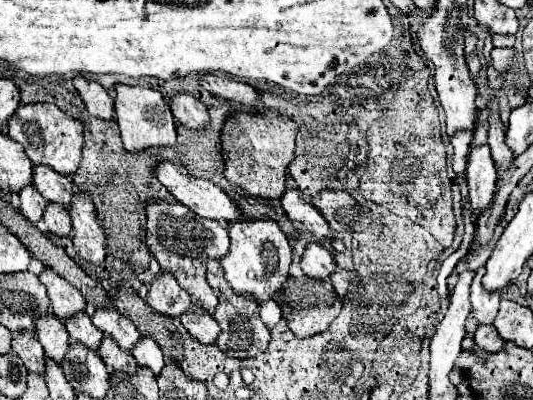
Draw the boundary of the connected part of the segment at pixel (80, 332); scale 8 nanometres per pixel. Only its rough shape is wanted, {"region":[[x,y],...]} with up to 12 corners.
{"region":[[86,311],[66,321],[70,339],[98,351],[104,335]]}

